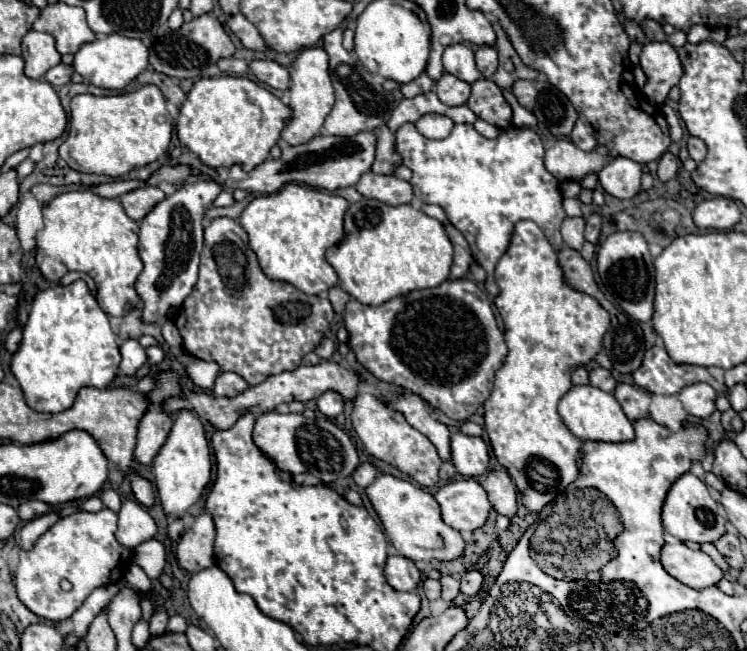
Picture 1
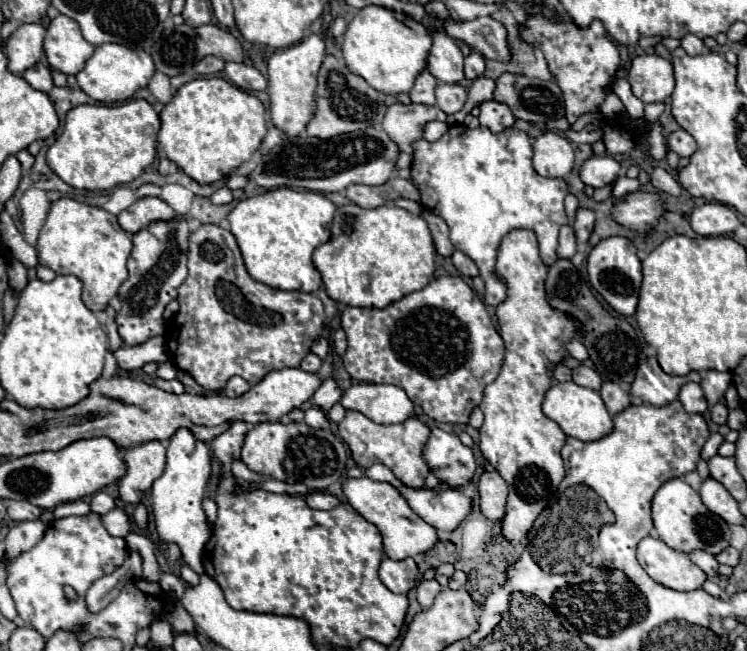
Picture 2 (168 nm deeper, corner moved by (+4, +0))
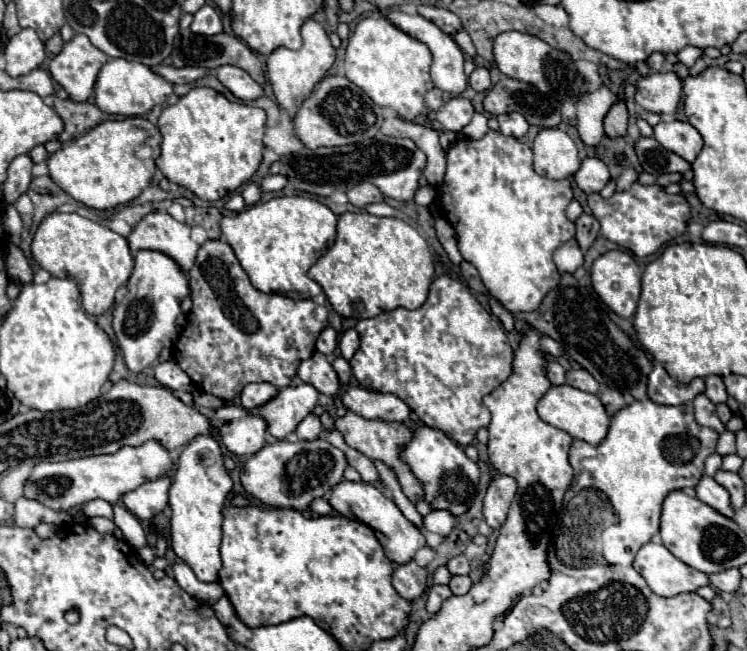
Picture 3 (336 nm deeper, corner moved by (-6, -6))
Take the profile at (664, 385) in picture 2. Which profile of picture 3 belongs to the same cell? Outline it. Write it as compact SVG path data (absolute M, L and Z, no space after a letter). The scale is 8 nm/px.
M655 364L653 372L649 374L649 398L655 404L685 404L701 392L705 392L703 378L695 378L689 384L679 384L661 364Z

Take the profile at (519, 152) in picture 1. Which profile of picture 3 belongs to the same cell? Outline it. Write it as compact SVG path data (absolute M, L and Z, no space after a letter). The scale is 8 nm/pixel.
M489 130L481 140L463 138L447 152L447 174L439 186L439 194L439 206L457 232L459 252L463 260L477 268L489 294L509 312L537 310L541 300L559 284L561 278L551 258L553 252L575 236L575 224L565 216L565 208L573 200L571 182L537 176L533 170L531 148L527 144Z

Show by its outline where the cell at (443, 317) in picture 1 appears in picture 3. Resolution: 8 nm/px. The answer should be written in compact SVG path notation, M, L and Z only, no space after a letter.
M439 276L433 280L421 308L383 312L375 318L359 320L355 330L361 346L349 362L363 388L395 394L425 426L443 430L461 446L469 446L477 430L489 426L483 396L511 376L513 350L505 330L479 304L467 284Z

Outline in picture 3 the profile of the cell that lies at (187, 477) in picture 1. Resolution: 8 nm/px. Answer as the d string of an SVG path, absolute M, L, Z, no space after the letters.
M213 436L193 438L177 460L173 484L169 488L171 516L171 546L175 554L191 566L201 582L217 582L221 568L219 540L221 540L221 510L233 490L233 480L223 466L219 442Z

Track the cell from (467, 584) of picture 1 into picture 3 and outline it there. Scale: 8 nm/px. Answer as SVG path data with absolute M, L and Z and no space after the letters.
M451 576L451 580L449 580L449 588L453 594L467 594L471 584L473 582L469 576Z

